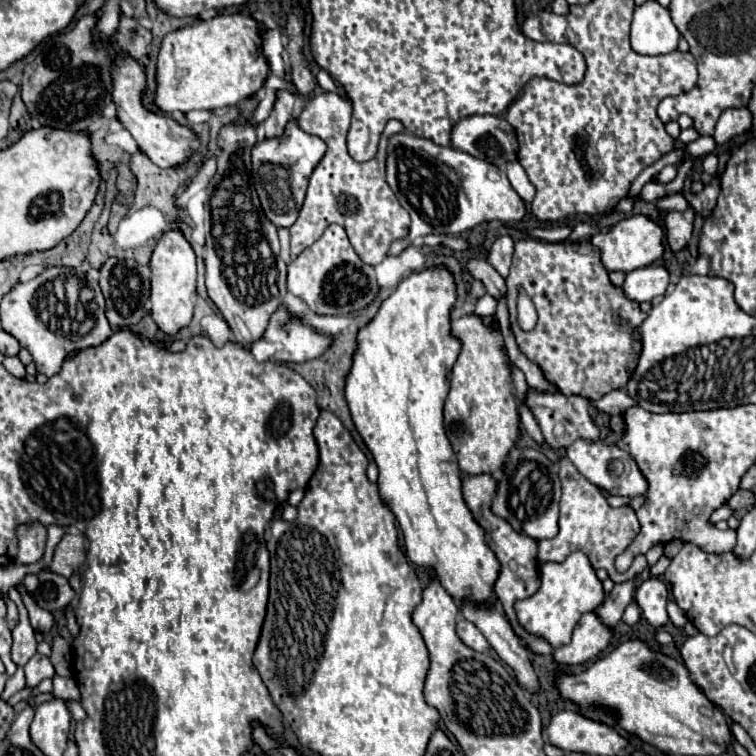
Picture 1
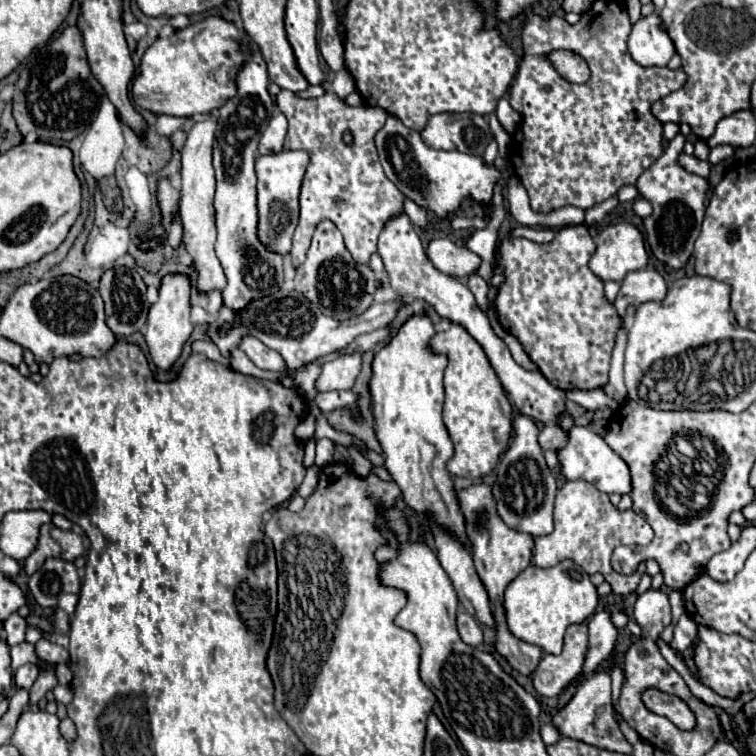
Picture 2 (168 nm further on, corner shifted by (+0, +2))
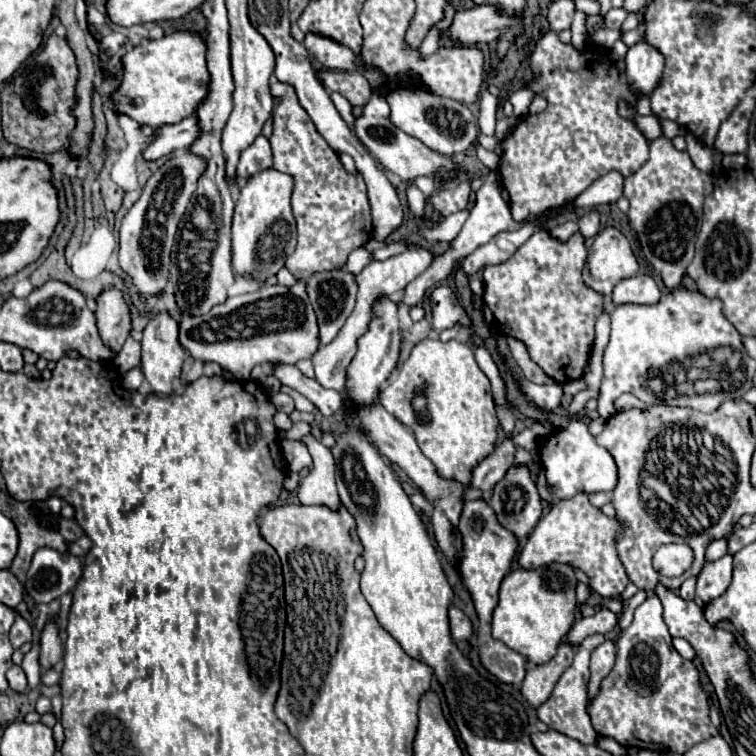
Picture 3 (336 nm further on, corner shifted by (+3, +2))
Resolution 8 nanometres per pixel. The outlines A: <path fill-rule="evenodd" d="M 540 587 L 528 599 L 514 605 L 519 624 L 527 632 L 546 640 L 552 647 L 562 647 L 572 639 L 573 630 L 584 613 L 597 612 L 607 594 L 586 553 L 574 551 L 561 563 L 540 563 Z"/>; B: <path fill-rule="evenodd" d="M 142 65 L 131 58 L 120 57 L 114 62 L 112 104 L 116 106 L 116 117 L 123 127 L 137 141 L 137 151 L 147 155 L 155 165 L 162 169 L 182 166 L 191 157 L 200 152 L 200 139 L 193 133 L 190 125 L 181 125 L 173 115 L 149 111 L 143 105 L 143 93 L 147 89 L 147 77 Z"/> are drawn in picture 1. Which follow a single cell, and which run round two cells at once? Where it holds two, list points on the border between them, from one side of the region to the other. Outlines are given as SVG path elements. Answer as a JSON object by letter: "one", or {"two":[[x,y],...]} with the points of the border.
{"A":"one","B":"one"}

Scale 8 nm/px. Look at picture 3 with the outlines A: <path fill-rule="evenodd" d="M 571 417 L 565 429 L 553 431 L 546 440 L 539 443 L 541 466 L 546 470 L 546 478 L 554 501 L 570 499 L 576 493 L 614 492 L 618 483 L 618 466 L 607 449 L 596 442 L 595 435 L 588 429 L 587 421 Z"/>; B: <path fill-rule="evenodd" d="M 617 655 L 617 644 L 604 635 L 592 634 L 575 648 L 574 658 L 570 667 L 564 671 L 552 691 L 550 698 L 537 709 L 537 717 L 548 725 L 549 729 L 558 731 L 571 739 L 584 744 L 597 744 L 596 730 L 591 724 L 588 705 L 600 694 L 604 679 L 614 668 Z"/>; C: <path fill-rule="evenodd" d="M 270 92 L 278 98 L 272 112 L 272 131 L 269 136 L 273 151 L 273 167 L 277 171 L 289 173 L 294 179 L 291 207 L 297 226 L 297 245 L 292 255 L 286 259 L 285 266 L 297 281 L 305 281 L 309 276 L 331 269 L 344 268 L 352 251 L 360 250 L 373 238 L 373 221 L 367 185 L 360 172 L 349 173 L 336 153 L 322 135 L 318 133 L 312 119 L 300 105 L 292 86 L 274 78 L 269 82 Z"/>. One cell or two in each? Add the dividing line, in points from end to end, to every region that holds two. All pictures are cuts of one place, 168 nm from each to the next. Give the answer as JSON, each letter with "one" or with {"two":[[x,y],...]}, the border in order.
{"A":"one","B":{"two":[[606,639],[590,654],[589,676],[586,685],[586,702],[588,704]]},"C":"one"}

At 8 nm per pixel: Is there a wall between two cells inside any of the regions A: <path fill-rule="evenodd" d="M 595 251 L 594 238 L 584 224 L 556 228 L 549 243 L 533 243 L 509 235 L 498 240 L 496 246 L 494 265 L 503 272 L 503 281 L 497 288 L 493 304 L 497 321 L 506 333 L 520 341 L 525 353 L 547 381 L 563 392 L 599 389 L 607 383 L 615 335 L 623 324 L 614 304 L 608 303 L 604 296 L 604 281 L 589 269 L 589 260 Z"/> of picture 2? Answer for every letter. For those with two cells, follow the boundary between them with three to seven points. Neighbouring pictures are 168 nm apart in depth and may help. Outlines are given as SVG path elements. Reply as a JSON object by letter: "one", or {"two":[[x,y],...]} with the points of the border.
{"A":"one"}

